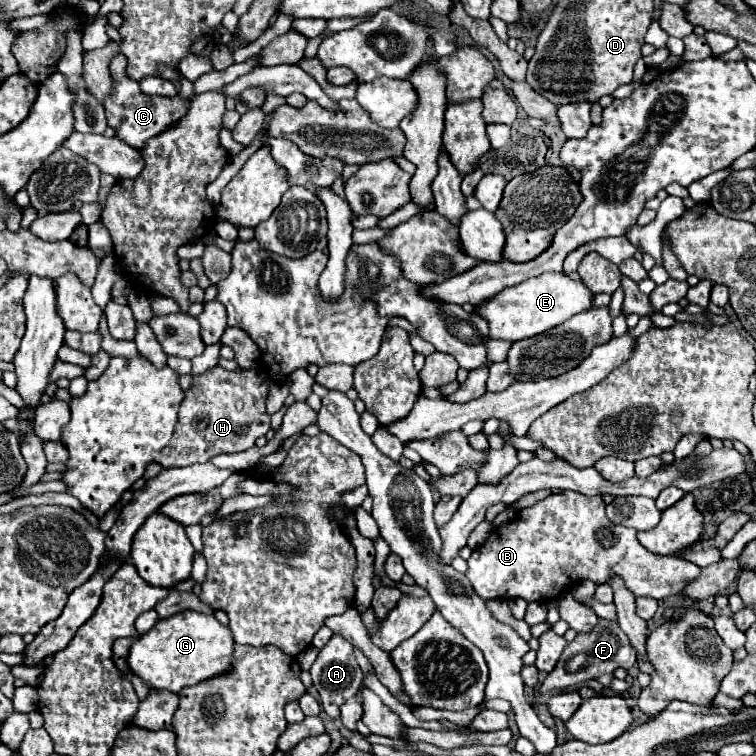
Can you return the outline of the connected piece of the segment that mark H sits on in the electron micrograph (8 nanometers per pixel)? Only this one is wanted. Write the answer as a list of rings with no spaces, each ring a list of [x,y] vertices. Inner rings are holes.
[[[222,366],[194,376],[194,386],[182,400],[172,440],[164,450],[154,454],[154,462],[162,468],[190,466],[196,462],[208,462],[222,452],[234,454],[252,448],[256,438],[270,430],[270,416],[266,414],[268,384],[266,376],[258,370],[228,372]]]

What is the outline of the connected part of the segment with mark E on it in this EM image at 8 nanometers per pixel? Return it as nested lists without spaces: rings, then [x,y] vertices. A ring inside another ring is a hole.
[[[560,272],[560,274],[542,274],[518,286],[512,286],[510,290],[504,290],[502,294],[478,306],[478,314],[488,320],[490,338],[516,342],[542,334],[566,322],[574,314],[588,310],[592,302],[594,302],[594,294],[580,280],[578,282],[570,280],[564,272]]]

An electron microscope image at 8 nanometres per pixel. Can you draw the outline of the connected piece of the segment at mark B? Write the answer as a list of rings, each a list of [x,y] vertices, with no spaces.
[[[572,490],[550,494],[548,498],[536,502],[530,508],[524,508],[504,526],[492,528],[488,540],[476,548],[468,560],[468,580],[474,586],[476,594],[486,600],[510,600],[522,598],[526,602],[550,602],[558,600],[564,588],[570,588],[576,580],[592,580],[596,586],[606,584],[612,576],[624,580],[626,588],[634,596],[652,596],[664,600],[668,596],[680,594],[696,576],[698,566],[682,560],[680,556],[656,556],[650,554],[636,540],[636,530],[626,526],[616,526],[606,518],[606,504],[602,496],[582,496]]]

